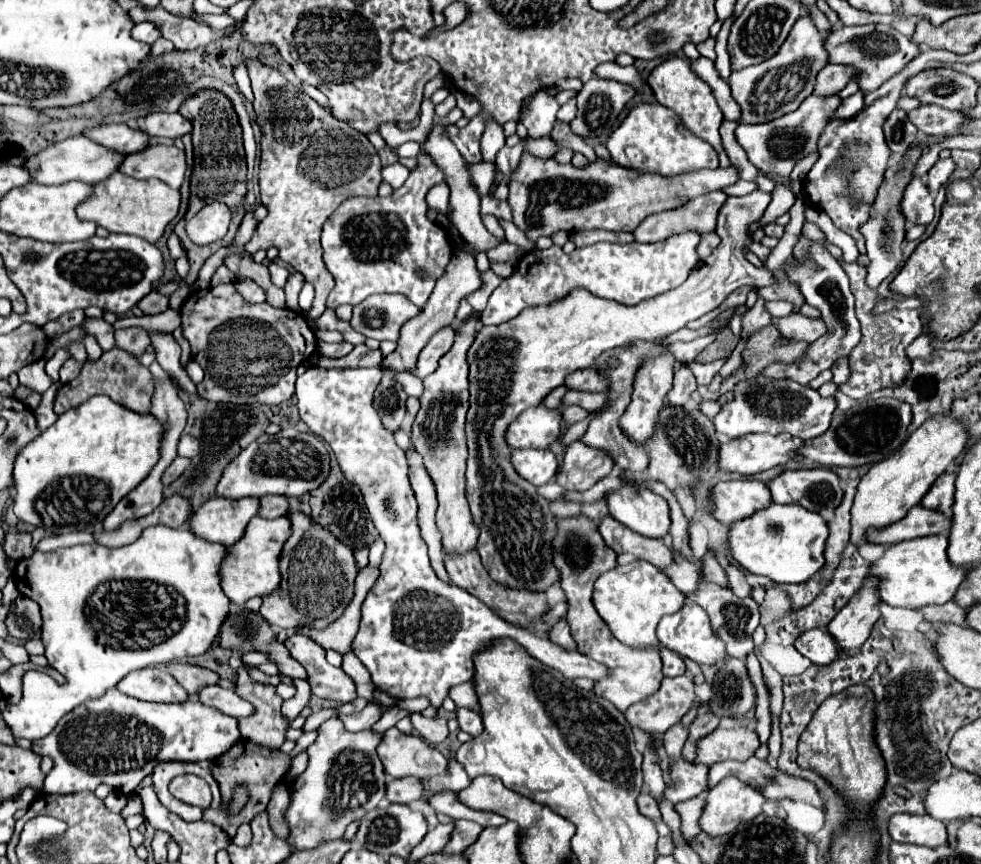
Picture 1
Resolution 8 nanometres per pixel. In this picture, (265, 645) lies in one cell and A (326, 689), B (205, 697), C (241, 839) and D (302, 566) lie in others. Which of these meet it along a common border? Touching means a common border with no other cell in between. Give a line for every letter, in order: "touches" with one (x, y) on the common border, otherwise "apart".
A: touches (294, 658)
B: apart
C: apart
D: touches (267, 622)

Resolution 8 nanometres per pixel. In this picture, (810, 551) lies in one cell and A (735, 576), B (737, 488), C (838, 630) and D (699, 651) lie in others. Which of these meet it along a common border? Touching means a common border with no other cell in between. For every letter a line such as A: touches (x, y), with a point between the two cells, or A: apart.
A: touches (739, 566)
B: touches (749, 515)
C: apart
D: apart

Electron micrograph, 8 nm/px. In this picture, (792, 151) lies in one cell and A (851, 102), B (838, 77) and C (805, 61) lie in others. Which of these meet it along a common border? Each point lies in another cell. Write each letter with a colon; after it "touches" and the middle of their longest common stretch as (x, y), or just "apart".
A: touches (834, 110)
B: touches (824, 97)
C: touches (778, 116)

